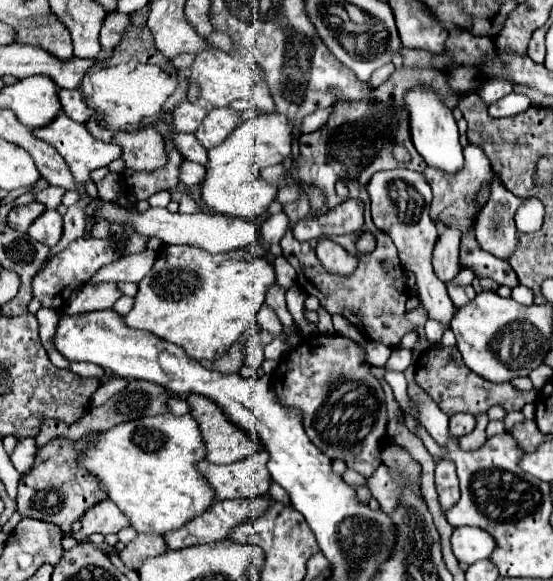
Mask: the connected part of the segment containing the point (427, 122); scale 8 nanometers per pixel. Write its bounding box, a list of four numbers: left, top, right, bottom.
[406,86,464,174]

